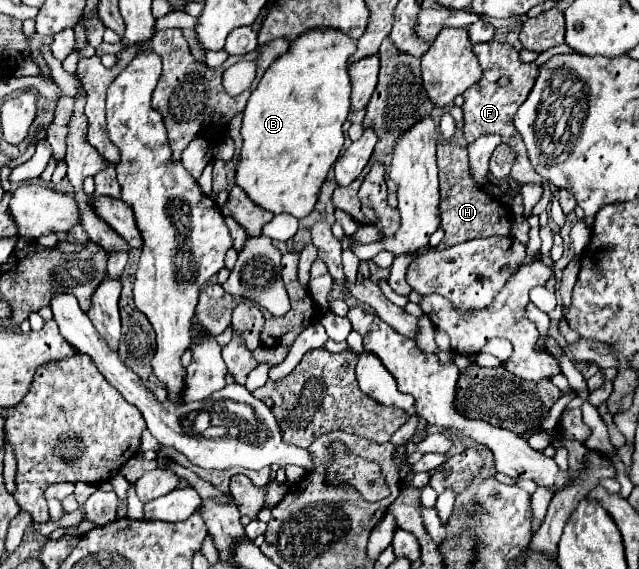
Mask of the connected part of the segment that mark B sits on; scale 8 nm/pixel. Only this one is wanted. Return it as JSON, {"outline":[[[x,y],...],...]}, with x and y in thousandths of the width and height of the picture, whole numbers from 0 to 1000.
{"outline":[[[490,49],[471,60],[455,84],[430,102],[415,123],[405,151],[393,162],[380,193],[380,264],[371,299],[371,323],[390,341],[399,359],[427,376],[455,376],[462,383],[480,380],[493,355],[515,295],[524,288],[537,260],[537,214],[549,197],[549,144],[543,127],[543,102],[556,91],[559,70],[527,49]]]}

